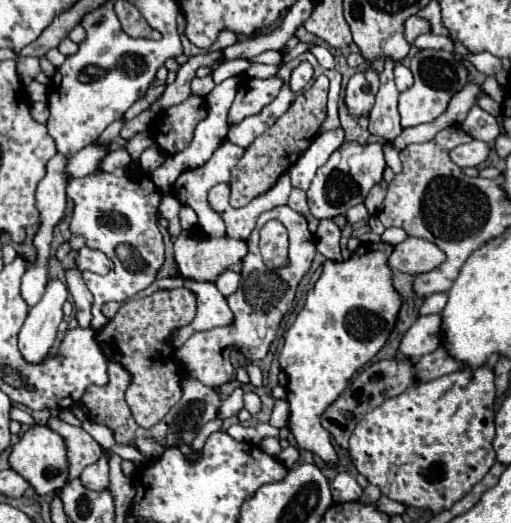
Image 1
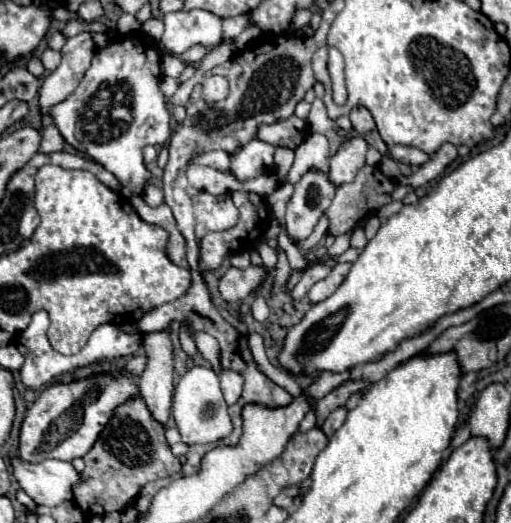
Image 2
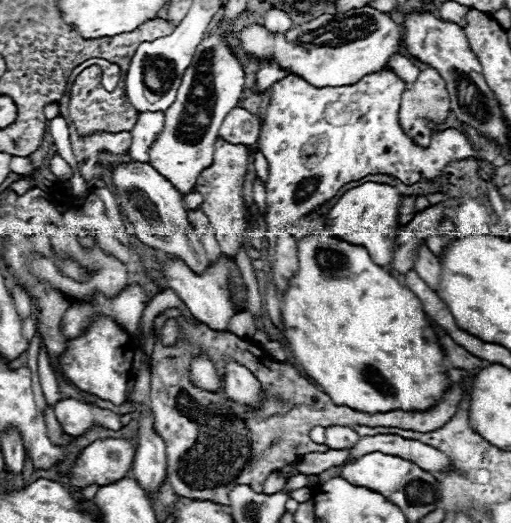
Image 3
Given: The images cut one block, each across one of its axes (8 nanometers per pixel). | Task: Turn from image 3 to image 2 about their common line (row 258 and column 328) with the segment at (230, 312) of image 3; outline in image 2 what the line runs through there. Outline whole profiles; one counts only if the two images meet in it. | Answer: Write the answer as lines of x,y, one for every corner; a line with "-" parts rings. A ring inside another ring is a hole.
348,138
340,150
330,158
330,170
328,170
328,180
334,186
342,186
354,180
356,172
366,164
366,150
368,144
364,138

